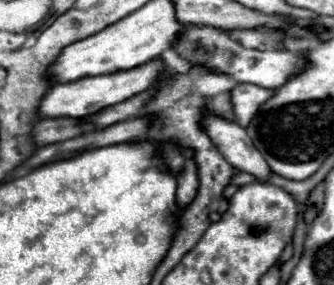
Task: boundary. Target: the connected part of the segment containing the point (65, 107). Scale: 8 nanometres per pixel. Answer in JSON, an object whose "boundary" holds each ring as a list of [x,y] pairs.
{"boundary":[[[152,60],[152,64],[138,66],[134,70],[122,70],[118,74],[104,74],[98,78],[82,78],[78,82],[68,82],[62,86],[52,86],[38,104],[38,120],[46,118],[82,118],[88,114],[96,114],[102,108],[120,104],[152,86],[152,82],[164,72],[160,60]]]}

